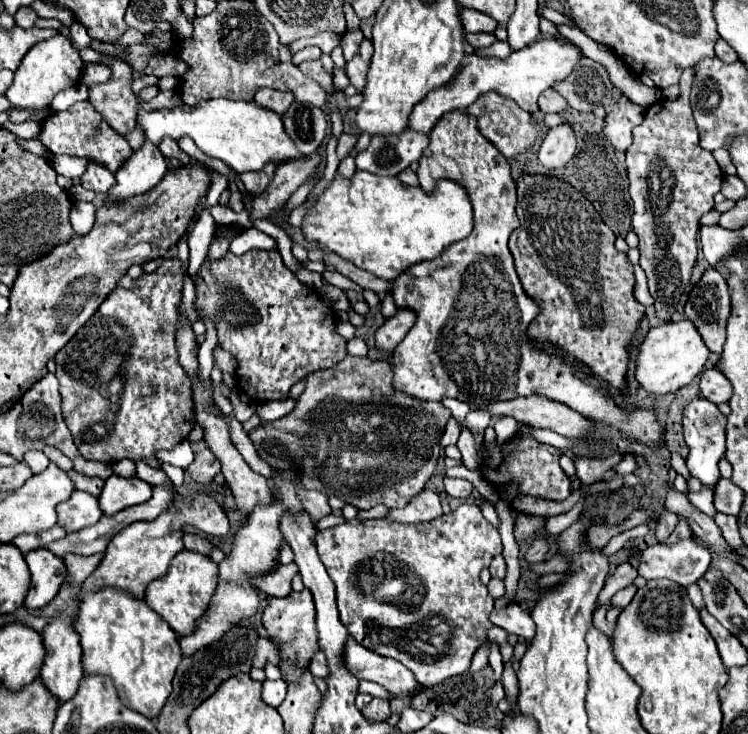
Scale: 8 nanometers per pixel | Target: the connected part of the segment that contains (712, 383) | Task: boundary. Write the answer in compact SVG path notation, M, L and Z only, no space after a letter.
M706 369L700 379L700 393L708 401L720 405L730 401L732 387L730 387L730 381L724 377L724 373L720 373L718 369Z

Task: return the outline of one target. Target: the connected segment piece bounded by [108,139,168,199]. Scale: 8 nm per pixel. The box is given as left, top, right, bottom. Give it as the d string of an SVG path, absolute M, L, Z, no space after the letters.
M146 139L144 145L136 149L130 159L124 161L120 171L114 173L116 183L112 191L108 191L108 195L114 199L142 195L160 183L166 169L166 157L158 151L158 147L152 147L152 143L148 143Z

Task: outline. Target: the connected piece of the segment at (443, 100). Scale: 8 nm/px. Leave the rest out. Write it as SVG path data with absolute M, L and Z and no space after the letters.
M560 37L538 39L532 45L520 49L520 51L514 51L506 59L486 59L486 57L478 57L474 53L466 55L462 59L462 77L456 77L448 85L426 95L426 99L422 99L422 103L418 103L412 111L412 115L408 117L408 129L420 131L420 133L430 133L430 129L438 123L438 119L444 113L464 111L468 105L472 105L478 99L478 95L488 93L488 91L498 91L500 95L514 99L528 113L536 113L540 93L546 91L548 87L552 87L552 83L566 79L576 69L576 63L582 57L584 55L582 55L580 47L566 43Z

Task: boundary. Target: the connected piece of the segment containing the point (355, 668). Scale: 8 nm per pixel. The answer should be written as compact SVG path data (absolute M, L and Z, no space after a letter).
M348 637L348 647L344 647L344 663L348 663L348 671L352 671L356 679L378 683L400 699L410 697L410 691L420 687L414 675L396 659L376 655L358 645L352 637Z

